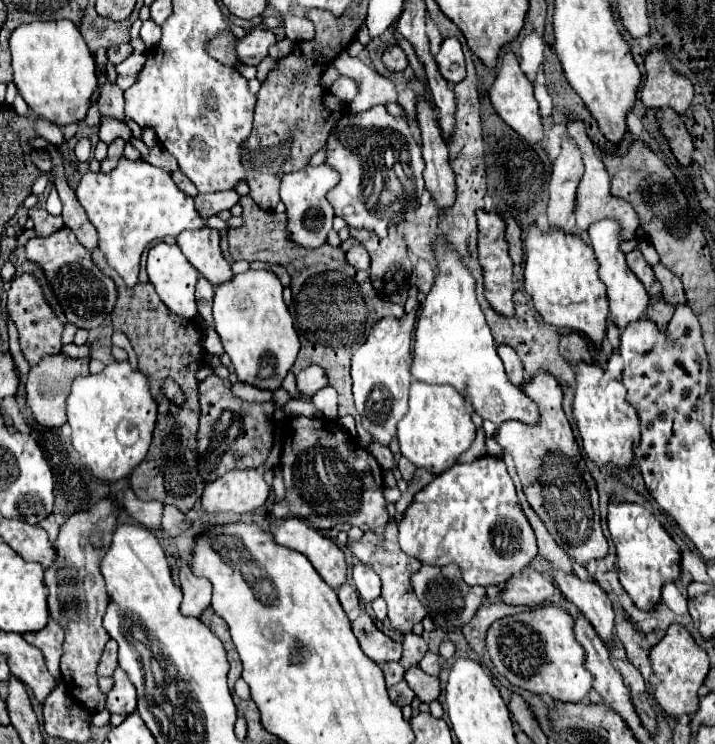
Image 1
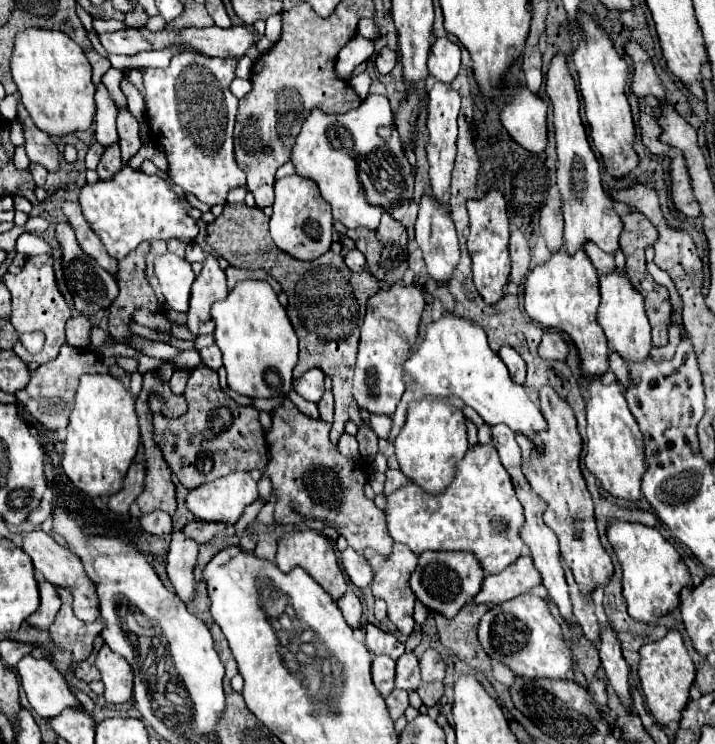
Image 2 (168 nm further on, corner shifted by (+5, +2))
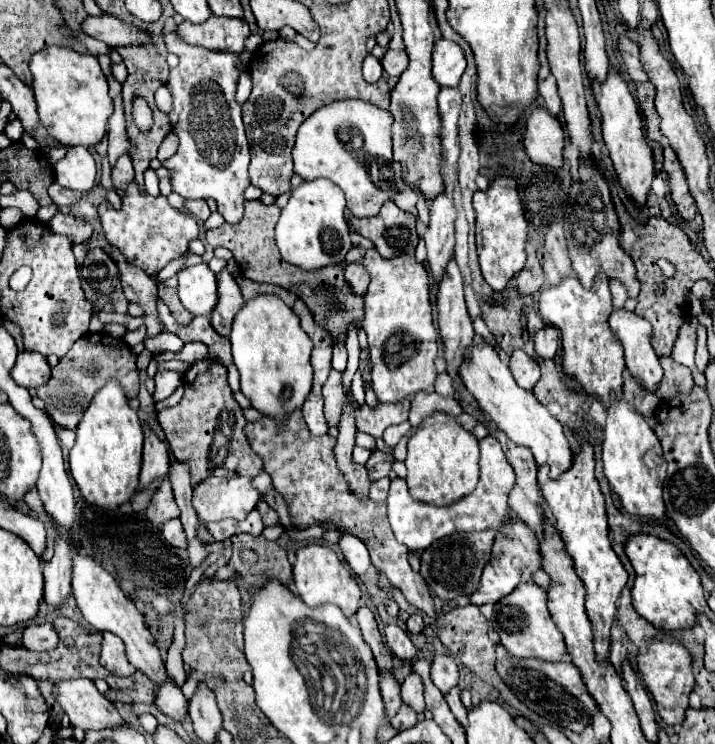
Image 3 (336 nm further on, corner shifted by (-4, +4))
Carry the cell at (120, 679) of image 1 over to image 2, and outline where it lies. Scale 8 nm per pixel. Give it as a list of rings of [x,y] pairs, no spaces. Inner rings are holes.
[[[107,645],[97,653],[95,665],[105,683],[105,699],[107,703],[119,705],[131,699],[133,695],[133,671],[131,665],[117,653],[113,653]]]

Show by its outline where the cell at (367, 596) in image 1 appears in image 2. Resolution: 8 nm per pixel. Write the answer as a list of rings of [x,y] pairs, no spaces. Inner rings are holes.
[[[347,547],[341,553],[341,563],[343,563],[343,569],[355,587],[363,589],[363,587],[371,585],[371,567],[369,567],[367,559],[363,557],[363,553]]]

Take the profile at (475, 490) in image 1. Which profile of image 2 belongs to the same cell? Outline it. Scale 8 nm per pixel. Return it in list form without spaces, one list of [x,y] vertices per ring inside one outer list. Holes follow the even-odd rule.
[[[491,443],[469,447],[467,455],[457,465],[453,483],[443,495],[433,497],[413,483],[393,491],[387,497],[385,517],[391,539],[407,545],[415,555],[423,551],[471,551],[477,555],[487,575],[503,571],[525,553],[525,543],[519,535],[523,507]]]

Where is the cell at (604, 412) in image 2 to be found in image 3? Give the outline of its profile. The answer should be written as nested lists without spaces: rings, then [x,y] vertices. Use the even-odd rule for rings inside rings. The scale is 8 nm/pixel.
[[[624,399],[612,401],[612,405],[608,405],[608,419],[602,443],[602,463],[604,477],[608,479],[614,493],[620,497],[622,507],[628,513],[664,517],[662,485],[666,477],[666,461],[662,455],[660,441],[648,425],[648,421],[640,413],[636,413]]]

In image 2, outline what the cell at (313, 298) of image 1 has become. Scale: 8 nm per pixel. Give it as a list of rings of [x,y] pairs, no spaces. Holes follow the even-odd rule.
[[[227,203],[223,213],[207,225],[205,241],[213,247],[213,251],[229,261],[233,267],[241,269],[265,269],[271,273],[283,287],[289,297],[287,313],[289,321],[299,337],[299,363],[293,371],[293,377],[299,379],[305,371],[317,367],[325,371],[333,379],[333,395],[335,395],[335,421],[331,427],[333,445],[339,443],[339,437],[345,433],[345,423],[361,423],[359,407],[353,399],[353,367],[357,359],[357,343],[359,343],[359,325],[363,323],[363,311],[367,307],[367,299],[377,291],[377,279],[369,273],[353,273],[347,271],[343,257],[337,255],[337,269],[333,265],[335,253],[303,263],[291,259],[291,255],[283,255],[277,247],[273,247],[267,227],[265,213],[255,207],[247,207],[245,203]]]

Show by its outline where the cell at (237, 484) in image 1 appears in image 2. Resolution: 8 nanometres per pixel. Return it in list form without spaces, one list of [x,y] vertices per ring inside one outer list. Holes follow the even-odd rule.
[[[231,473],[189,491],[185,505],[201,521],[237,523],[243,509],[257,499],[257,483],[249,473]]]

